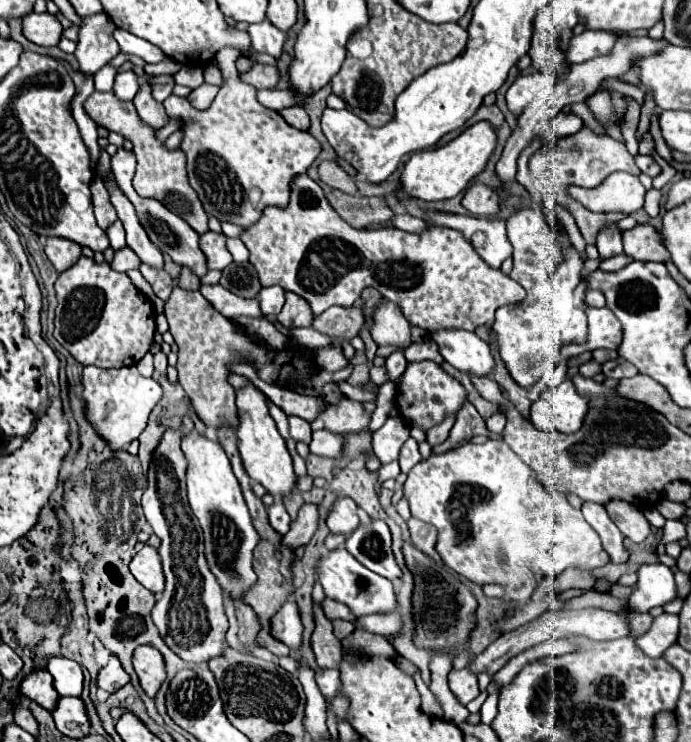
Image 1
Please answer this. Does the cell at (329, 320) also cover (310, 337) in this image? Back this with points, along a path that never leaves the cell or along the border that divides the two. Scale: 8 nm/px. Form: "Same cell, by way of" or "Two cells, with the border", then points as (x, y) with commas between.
Two cells, with the border (312, 325), (313, 328), (316, 328), (317, 330), (319, 330), (319, 332), (331, 335), (333, 338), (336, 338), (336, 341)

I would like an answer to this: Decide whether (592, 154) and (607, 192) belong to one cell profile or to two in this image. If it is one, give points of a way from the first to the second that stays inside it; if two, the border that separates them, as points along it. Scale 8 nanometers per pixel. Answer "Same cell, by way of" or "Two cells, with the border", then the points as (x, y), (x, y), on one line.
Two cells, with the border (575, 186), (594, 188), (598, 186), (598, 183), (603, 183), (603, 180), (612, 173), (623, 171), (630, 174)

